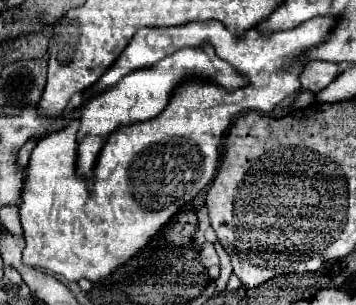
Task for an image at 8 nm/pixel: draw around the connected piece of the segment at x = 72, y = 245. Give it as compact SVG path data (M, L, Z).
M316 16L302 22L298 28L272 34L250 28L242 36L232 36L218 20L138 30L106 74L82 92L82 104L118 84L134 70L148 68L182 48L196 48L204 42L214 48L216 56L236 68L246 80L246 86L226 90L216 82L210 84L210 80L200 78L178 84L168 106L156 118L134 122L110 132L110 140L106 140L96 158L92 190L86 178L76 174L76 132L80 118L72 118L66 128L46 134L32 150L24 176L18 208L26 242L22 262L26 266L40 266L62 274L70 282L78 282L82 276L90 282L98 282L132 258L150 240L158 238L158 232L170 222L170 218L212 182L218 166L222 134L230 128L236 116L246 110L266 114L284 98L300 90L300 74L306 66L304 52L326 42L336 22L334 16Z

